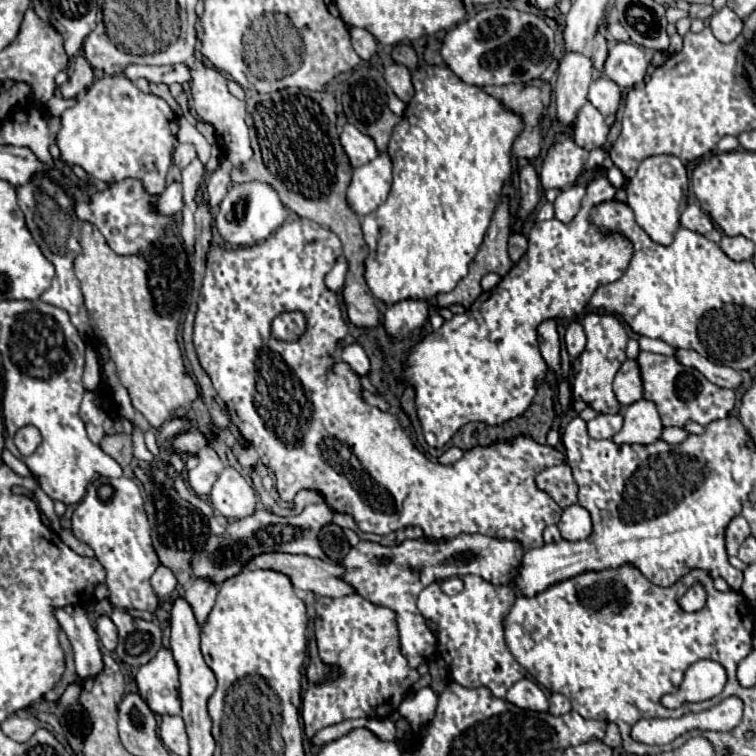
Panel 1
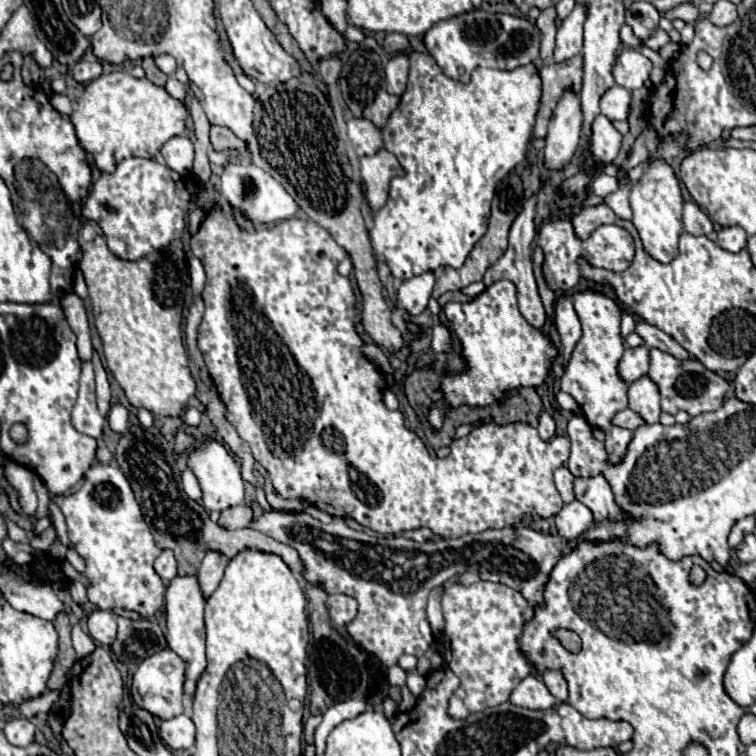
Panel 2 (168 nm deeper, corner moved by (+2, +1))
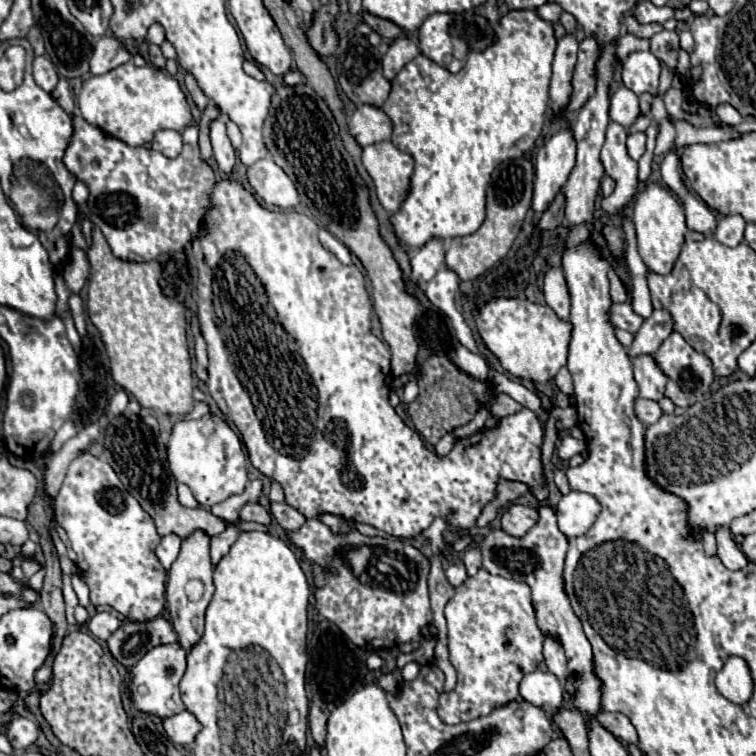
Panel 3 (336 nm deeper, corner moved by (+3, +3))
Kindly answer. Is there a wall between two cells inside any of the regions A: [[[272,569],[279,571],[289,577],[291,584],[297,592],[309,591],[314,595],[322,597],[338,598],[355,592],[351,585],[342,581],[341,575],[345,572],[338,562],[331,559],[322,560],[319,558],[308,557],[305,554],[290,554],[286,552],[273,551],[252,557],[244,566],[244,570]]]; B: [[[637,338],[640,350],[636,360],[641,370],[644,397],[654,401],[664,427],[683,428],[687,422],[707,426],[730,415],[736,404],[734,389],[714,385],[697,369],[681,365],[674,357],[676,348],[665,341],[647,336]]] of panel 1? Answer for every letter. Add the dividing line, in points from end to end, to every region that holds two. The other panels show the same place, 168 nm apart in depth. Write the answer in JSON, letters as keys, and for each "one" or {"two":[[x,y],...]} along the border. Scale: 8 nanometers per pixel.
{"A":"one","B":{"two":[[640,350],[657,353],[673,356]]}}

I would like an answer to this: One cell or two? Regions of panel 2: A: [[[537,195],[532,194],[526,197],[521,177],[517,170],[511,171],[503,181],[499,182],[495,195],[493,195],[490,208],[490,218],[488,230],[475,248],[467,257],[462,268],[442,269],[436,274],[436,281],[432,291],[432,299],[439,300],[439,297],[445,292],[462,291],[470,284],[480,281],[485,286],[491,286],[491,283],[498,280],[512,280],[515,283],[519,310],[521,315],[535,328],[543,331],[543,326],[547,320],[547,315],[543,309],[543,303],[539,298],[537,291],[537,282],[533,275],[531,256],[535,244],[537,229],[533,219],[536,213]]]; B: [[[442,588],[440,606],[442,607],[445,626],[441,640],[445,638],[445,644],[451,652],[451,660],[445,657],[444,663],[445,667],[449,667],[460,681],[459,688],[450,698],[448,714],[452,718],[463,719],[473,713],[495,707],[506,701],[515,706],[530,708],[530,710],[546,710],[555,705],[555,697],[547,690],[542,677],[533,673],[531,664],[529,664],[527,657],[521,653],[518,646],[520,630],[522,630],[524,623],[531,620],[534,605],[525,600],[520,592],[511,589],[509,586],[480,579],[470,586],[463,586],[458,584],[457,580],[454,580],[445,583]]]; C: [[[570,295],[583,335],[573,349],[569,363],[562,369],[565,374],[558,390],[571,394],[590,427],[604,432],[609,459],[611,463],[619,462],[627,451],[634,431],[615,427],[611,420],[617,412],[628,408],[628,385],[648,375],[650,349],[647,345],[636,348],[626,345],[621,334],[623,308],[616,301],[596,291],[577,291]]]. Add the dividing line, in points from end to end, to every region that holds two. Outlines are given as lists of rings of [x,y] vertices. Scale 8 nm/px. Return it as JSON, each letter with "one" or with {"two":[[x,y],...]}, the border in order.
{"A":{"two":[[526,197],[510,223],[504,252],[484,272],[482,280]]},"B":{"two":[[532,672],[510,692],[508,700]]},"C":{"two":[[626,345],[618,361],[616,372],[627,385]]}}

